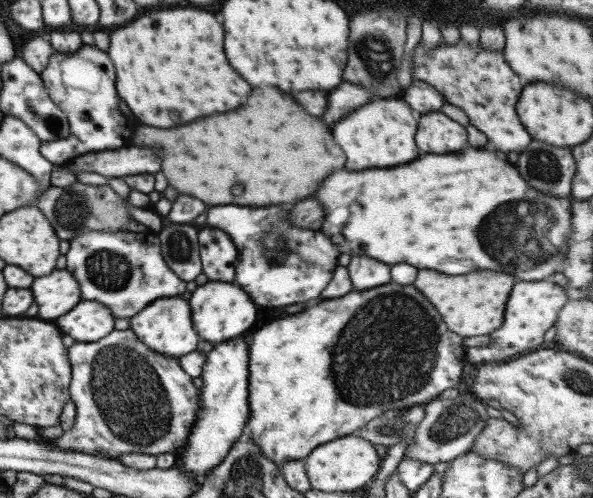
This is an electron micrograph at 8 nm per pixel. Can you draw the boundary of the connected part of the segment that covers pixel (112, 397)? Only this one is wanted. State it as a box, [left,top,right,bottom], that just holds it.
[39,328,199,459]

